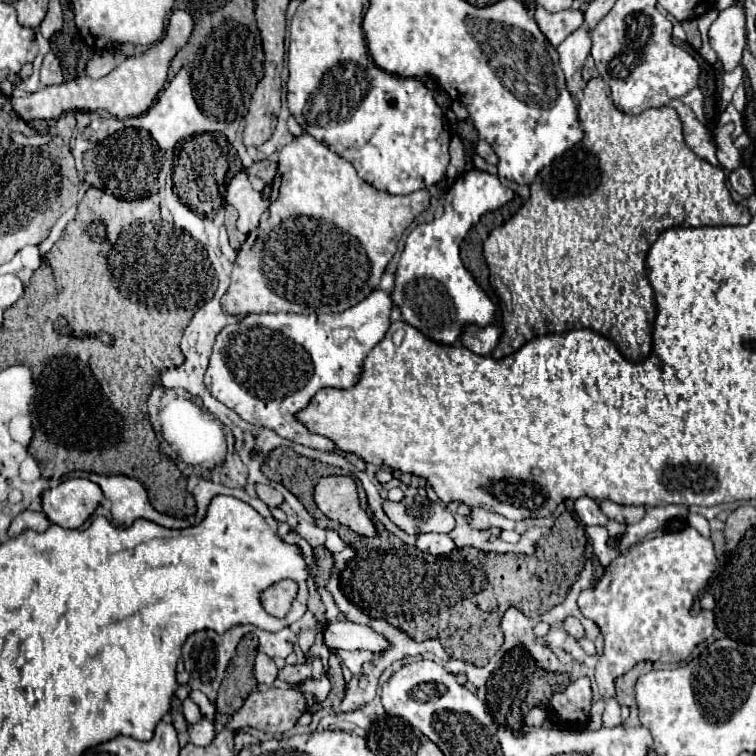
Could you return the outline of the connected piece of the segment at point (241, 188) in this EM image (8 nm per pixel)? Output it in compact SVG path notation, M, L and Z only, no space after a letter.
M239 171L227 185L227 195L225 201L235 205L235 209L239 211L239 219L237 219L237 229L241 233L249 233L259 225L259 217L261 213L269 207L269 203L261 197L261 193L257 193L251 187L249 175L245 171Z

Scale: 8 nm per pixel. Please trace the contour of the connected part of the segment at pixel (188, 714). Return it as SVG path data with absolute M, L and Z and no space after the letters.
M185 699L183 701L183 715L185 715L185 719L193 725L193 723L197 723L197 721L201 721L201 711L199 711L199 705L193 701L193 699Z

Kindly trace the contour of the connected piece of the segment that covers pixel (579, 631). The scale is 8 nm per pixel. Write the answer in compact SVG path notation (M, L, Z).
M568 617L566 620L567 625L563 625L563 629L567 631L571 636L575 637L576 639L580 639L584 637L585 632L583 626L580 625L580 622L575 617Z

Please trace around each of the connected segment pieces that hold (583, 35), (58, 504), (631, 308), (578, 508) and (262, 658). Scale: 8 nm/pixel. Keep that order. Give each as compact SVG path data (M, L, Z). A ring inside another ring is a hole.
M581 25L579 29L575 29L559 47L559 57L561 57L561 69L565 73L565 79L567 79L567 87L571 91L571 95L577 95L577 91L581 89L579 83L581 83L581 69L583 69L583 63L589 55L589 49L591 49L591 33L585 25Z
M67 479L43 493L43 513L65 529L81 527L103 501L103 491L89 479Z
M595 77L583 89L583 97L579 101L579 119L581 119L581 125L583 125L583 131L585 131L583 141L579 141L573 149L569 149L567 153L563 153L561 157L557 157L549 167L545 167L545 169L539 171L539 175L531 183L531 197L527 199L527 203L509 221L505 221L501 227L495 227L489 233L489 237L485 239L485 243L483 243L483 253L485 253L487 265L489 265L490 284L499 298L501 310L503 312L506 311L508 314L505 323L503 323L501 339L499 339L497 347L493 349L493 353L491 353L493 359L501 359L501 357L507 357L507 355L519 351L527 341L531 341L537 335L537 331L539 333L547 333L547 323L549 323L547 311L551 313L551 309L547 305L549 305L549 301L553 301L553 303L561 305L561 309L555 309L553 311L553 315L555 315L553 319L555 321L573 323L573 329L575 327L589 327L593 331L605 335L607 339L611 337L611 341L617 343L617 347L621 349L621 353L623 353L625 359L629 359L633 363L643 361L651 353L651 323L655 321L655 315L657 315L655 301L653 301L653 289L651 289L651 285L649 285L649 281L645 277L645 257L647 257L647 251L651 249L651 245L655 243L655 239L665 229L675 227L675 225L683 225L683 227L701 227L701 225L747 225L751 221L749 211L745 211L743 207L737 207L737 203L733 201L731 193L727 191L725 173L719 167L713 167L707 161L699 159L685 145L681 121L679 121L679 115L677 115L677 111L673 107L659 107L659 109L647 109L647 111L643 111L639 115L625 115L625 113L621 113L613 105L611 91L607 89L605 81L601 77Z
M581 497L575 501L575 507L573 507L573 513L579 517L579 521L583 525L605 525L609 519L601 513L599 505L595 499L589 499L589 497Z
M257 653L255 657L255 665L253 665L253 675L259 683L265 685L273 685L273 681L277 679L277 667L273 663L271 657L267 657L265 653Z

